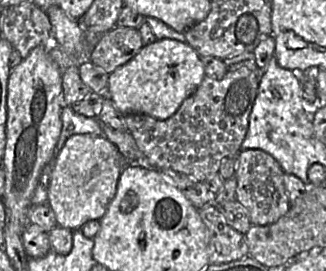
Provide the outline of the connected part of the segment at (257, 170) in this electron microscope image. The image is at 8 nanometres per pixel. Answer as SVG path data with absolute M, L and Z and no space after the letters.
M260 149L241 150L236 156L234 177L237 180L236 199L248 211L253 225L275 223L291 209L284 185L284 174L279 163Z

